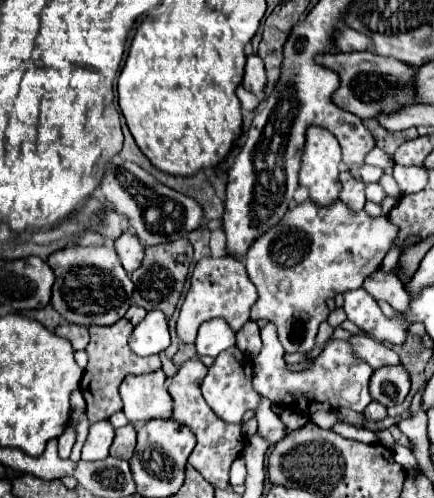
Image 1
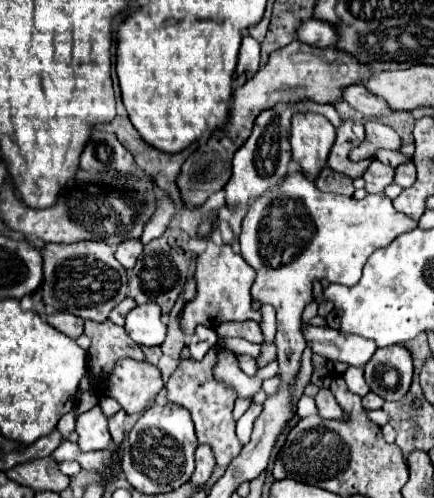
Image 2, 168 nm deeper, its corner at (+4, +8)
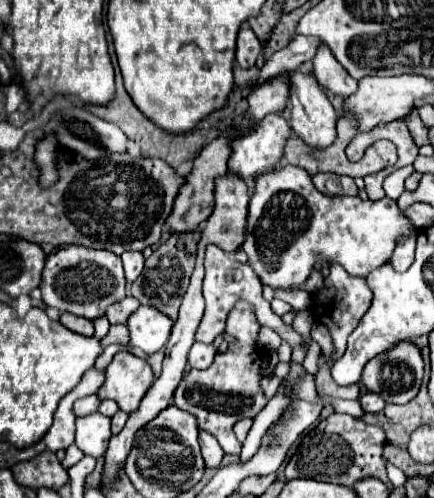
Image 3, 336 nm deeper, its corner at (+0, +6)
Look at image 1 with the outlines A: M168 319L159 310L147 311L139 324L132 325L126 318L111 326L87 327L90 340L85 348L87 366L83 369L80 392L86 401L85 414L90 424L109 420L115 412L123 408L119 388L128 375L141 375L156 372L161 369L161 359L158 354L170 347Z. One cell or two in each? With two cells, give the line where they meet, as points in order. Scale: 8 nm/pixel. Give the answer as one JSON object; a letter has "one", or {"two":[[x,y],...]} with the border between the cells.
{"A":{"two":[[134,325],[128,336],[128,346],[141,356],[154,353],[157,355]]}}

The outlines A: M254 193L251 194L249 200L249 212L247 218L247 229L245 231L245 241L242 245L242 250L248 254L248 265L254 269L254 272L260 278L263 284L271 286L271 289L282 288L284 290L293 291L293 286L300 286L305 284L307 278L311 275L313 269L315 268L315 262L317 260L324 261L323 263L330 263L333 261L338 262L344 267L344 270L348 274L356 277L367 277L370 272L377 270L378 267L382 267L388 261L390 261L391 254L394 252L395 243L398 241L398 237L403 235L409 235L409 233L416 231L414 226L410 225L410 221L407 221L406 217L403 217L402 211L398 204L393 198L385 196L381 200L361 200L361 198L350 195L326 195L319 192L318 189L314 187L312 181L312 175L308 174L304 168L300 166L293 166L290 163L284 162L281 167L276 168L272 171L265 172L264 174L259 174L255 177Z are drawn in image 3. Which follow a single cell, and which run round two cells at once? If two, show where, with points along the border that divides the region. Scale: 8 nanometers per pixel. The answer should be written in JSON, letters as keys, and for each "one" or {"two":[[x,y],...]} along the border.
{"A":"one"}

